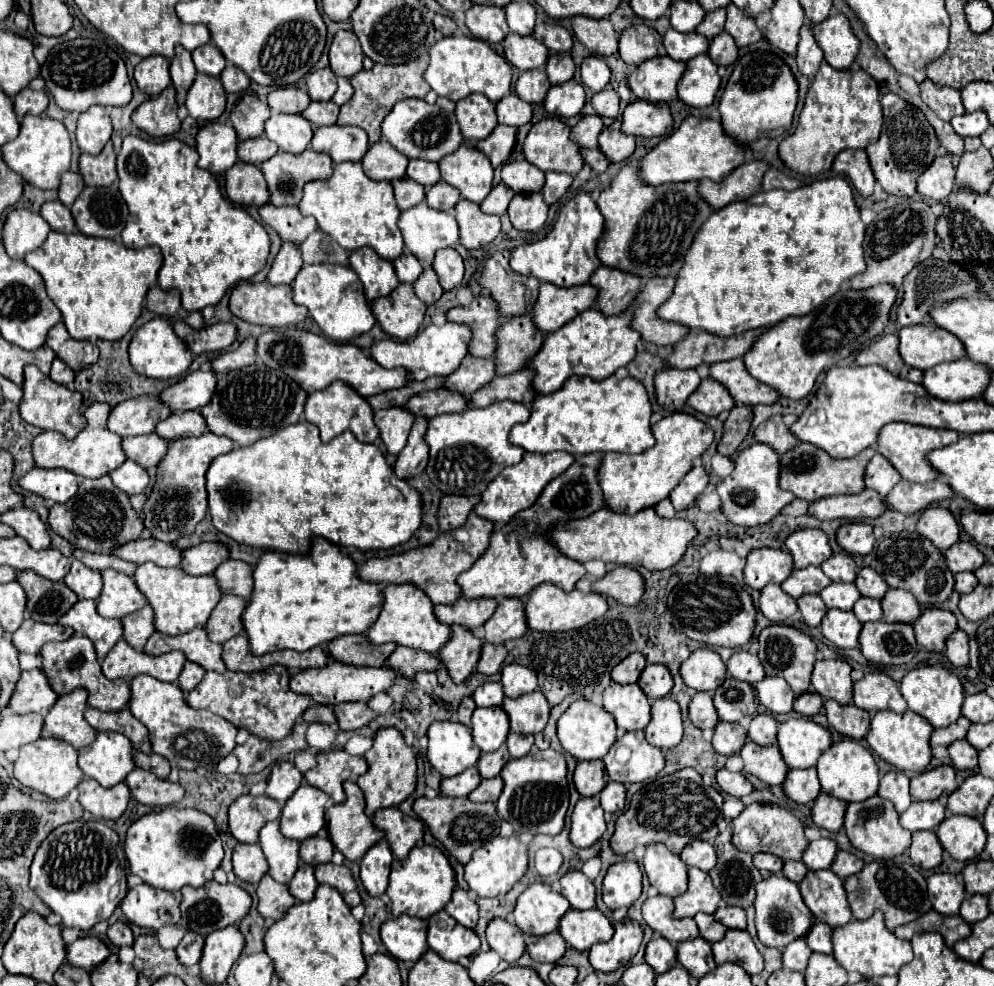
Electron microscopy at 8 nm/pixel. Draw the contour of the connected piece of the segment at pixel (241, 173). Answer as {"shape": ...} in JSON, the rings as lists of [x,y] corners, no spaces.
{"shape":[[[236,162],[226,172],[226,192],[228,198],[238,206],[264,206],[270,200],[268,184],[258,166]]]}

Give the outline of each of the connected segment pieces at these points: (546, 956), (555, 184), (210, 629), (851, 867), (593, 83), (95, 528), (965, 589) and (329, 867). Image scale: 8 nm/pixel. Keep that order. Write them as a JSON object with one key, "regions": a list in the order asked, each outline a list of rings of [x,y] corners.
{"regions":[[[[558,932],[546,936],[530,936],[526,948],[536,962],[558,962],[566,952],[566,942]]],[[[546,172],[546,184],[542,188],[546,204],[554,204],[556,200],[560,200],[566,194],[566,190],[570,188],[572,180],[574,178],[564,172]]],[[[222,596],[212,616],[208,618],[204,630],[212,642],[224,644],[232,636],[240,634],[240,608],[244,608],[244,598],[240,596]]],[[[840,850],[838,856],[836,856],[836,860],[834,860],[834,864],[830,866],[830,870],[844,880],[844,878],[848,878],[852,874],[858,874],[862,870],[862,866],[864,866],[864,862],[858,856]]],[[[588,56],[584,58],[582,66],[580,66],[580,74],[582,74],[582,82],[592,90],[592,92],[600,92],[608,86],[610,82],[610,68],[606,66],[606,62],[598,56]]],[[[108,476],[90,480],[80,478],[78,494],[68,500],[66,504],[54,504],[48,516],[50,528],[66,538],[72,546],[82,548],[86,552],[100,552],[110,554],[116,544],[126,544],[128,540],[138,540],[140,532],[144,530],[140,516],[132,510],[128,494],[120,492]]],[[[960,572],[954,578],[956,578],[956,592],[960,592],[960,594],[972,592],[976,588],[976,584],[978,584],[978,580],[976,580],[976,576],[972,572]]],[[[332,862],[320,864],[320,866],[316,866],[316,880],[320,884],[334,886],[352,908],[362,902],[360,894],[358,894],[358,886],[356,886],[356,882],[352,878],[352,872],[346,866],[336,866]]]]}

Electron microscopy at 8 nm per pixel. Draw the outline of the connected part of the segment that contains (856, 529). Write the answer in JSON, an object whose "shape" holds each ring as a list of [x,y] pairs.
{"shape":[[[866,522],[842,524],[836,532],[836,540],[844,550],[848,550],[850,554],[860,554],[860,556],[870,554],[876,542],[872,534],[872,526]]]}

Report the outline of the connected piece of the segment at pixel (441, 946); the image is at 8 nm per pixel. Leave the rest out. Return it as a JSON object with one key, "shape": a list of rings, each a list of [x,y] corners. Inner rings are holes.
{"shape":[[[440,910],[428,920],[428,946],[444,960],[458,962],[480,948],[480,938],[472,928],[458,924],[446,910]]]}

